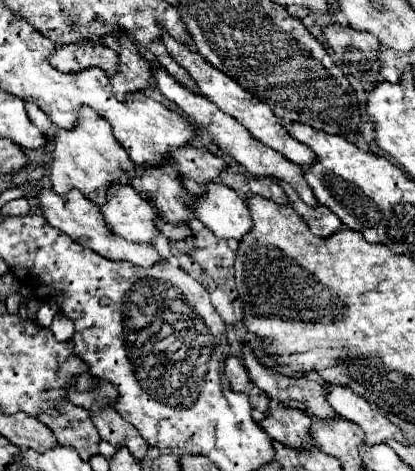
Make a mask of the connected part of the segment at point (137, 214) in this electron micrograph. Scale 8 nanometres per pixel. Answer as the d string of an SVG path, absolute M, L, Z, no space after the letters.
M114 183L106 193L106 203L100 205L106 227L132 243L150 243L158 233L152 219L156 209L152 201L136 193L130 185Z

